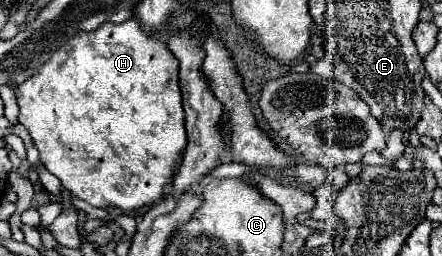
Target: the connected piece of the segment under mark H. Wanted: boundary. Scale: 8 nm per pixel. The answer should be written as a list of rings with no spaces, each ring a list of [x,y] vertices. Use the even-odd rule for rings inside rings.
[[[129,19],[125,23],[103,23],[99,29],[91,33],[79,33],[73,37],[65,47],[57,49],[53,57],[41,67],[37,75],[33,75],[29,81],[19,85],[19,123],[25,125],[29,131],[35,147],[39,149],[41,163],[47,167],[49,173],[53,173],[63,189],[67,189],[71,195],[91,203],[93,207],[119,207],[125,215],[137,215],[139,209],[159,201],[163,197],[163,189],[173,181],[185,145],[187,145],[187,131],[185,131],[185,115],[183,115],[183,103],[181,103],[181,91],[179,91],[179,61],[173,57],[173,53],[167,49],[167,45],[151,33],[145,33],[141,29],[141,23],[137,19]]]

